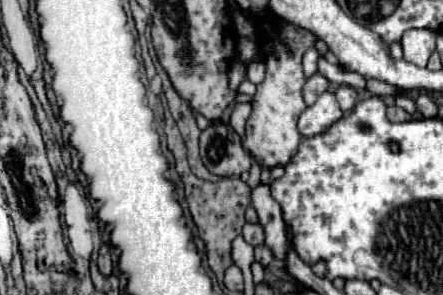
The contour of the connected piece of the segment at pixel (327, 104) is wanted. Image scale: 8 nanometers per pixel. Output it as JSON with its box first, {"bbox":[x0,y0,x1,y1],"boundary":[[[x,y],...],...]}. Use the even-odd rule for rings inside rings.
{"bbox":[298,91,342,137],"boundary":[[[324,91],[314,105],[306,107],[298,119],[298,131],[304,137],[314,137],[324,133],[330,125],[334,125],[342,117],[342,109],[334,97],[334,93]]]}

